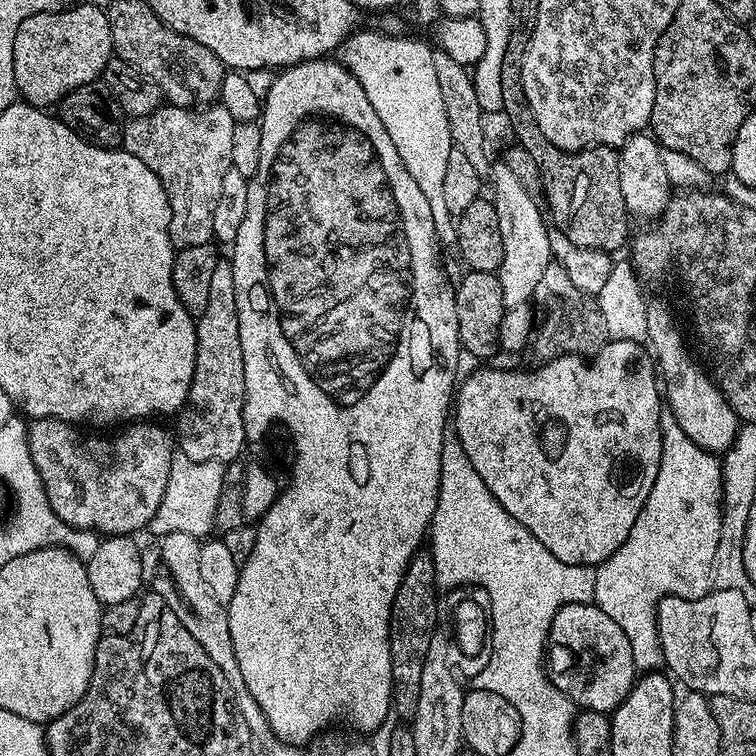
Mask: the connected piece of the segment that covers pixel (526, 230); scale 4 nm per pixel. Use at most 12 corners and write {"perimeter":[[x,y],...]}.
{"perimeter":[[493,163],[504,307],[528,304],[554,260],[537,197]]}

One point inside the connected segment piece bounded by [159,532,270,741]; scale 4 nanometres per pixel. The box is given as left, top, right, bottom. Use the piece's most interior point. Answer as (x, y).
(197, 609)

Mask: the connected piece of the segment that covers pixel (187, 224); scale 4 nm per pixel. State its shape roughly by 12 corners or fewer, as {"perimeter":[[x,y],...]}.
{"perimeter":[[219,102],[125,123],[166,190],[173,249],[213,239],[236,124]]}

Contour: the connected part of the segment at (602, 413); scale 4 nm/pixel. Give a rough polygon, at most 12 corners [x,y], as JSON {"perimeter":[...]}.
{"perimeter":[[644,344],[480,366],[454,434],[554,558],[626,542],[662,462]]}

